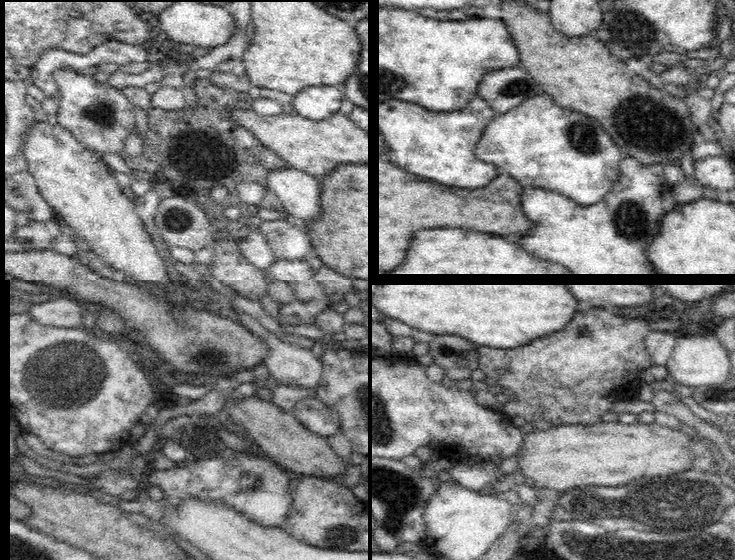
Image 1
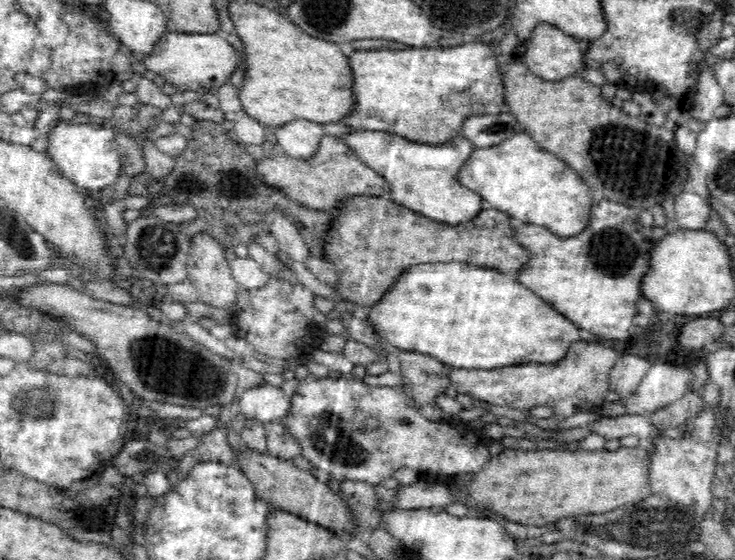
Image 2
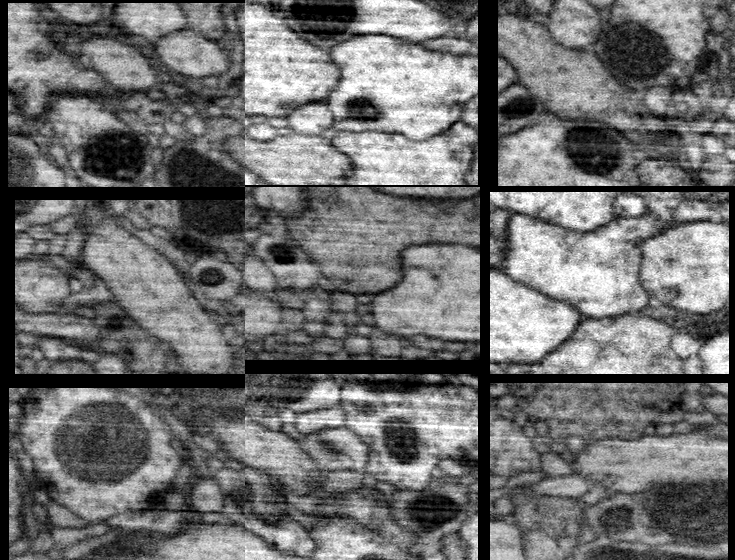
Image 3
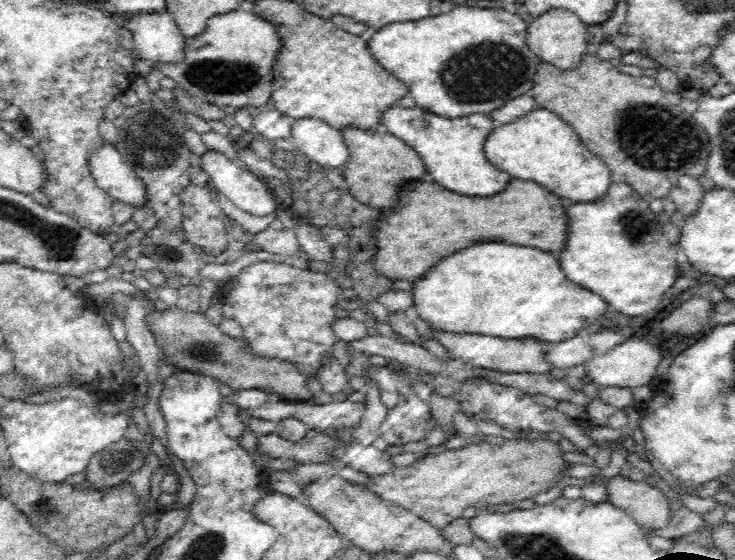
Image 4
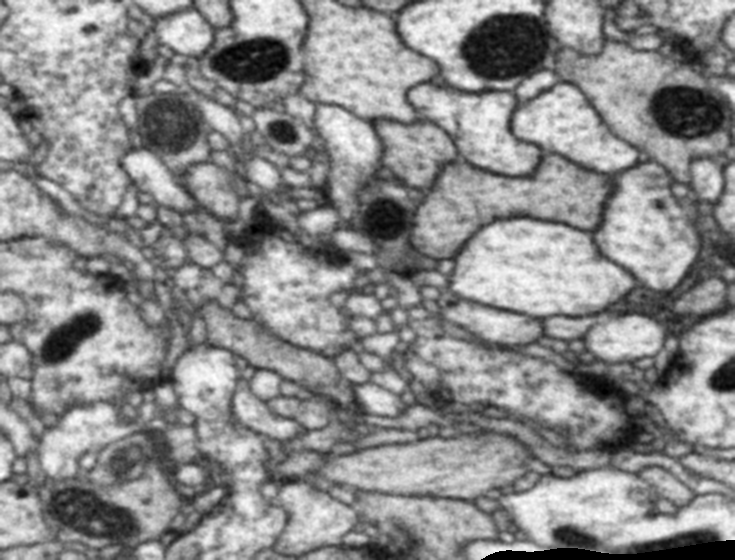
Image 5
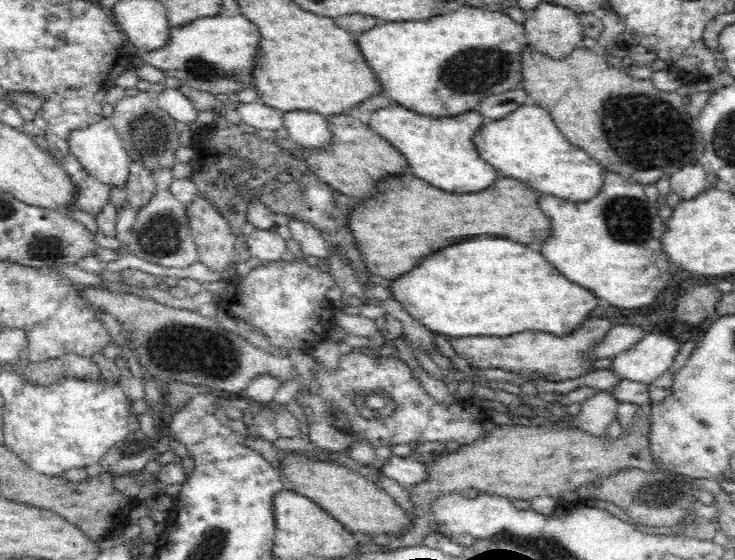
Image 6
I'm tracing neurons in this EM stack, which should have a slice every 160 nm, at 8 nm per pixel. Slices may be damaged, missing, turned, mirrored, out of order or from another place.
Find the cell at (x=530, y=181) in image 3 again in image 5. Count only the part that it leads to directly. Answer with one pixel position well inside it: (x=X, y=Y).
(x=562, y=121)

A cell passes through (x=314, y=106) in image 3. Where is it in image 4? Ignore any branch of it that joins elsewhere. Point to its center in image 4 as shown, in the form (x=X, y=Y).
(x=320, y=143)

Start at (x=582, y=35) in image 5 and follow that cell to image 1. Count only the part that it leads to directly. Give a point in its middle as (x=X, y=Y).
(x=574, y=11)

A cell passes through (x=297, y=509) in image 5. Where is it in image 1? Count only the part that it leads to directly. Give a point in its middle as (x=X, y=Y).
(x=325, y=513)

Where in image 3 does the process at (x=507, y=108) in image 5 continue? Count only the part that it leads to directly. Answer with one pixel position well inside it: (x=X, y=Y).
(x=394, y=172)

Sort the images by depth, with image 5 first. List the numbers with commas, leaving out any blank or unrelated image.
5, 4, 6, 2, 1, 3

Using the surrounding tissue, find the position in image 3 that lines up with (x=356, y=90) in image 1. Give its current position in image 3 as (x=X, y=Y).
(x=352, y=118)

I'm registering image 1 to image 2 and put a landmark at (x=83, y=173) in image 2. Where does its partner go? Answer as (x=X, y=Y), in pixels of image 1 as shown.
(x=103, y=149)

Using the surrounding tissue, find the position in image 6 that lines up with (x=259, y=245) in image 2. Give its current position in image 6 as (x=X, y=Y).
(x=263, y=222)

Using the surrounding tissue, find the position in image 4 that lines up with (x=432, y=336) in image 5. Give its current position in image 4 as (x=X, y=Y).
(x=411, y=361)

